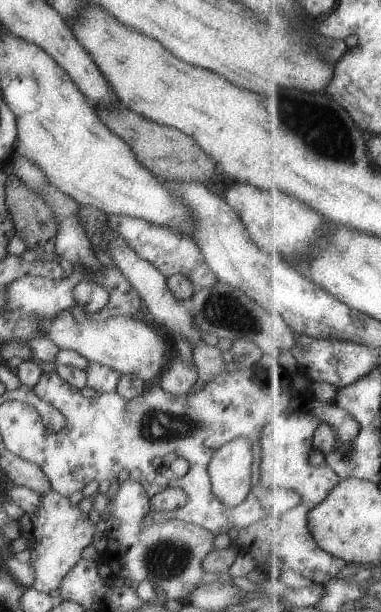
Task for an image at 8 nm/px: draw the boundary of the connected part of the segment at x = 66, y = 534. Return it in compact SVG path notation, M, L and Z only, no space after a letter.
M52 488L48 494L42 496L42 506L38 512L24 513L18 521L20 533L27 539L31 552L29 562L36 574L33 587L46 594L59 589L66 574L82 559L82 550L92 544L95 525L88 514L81 512L78 504L72 504L69 497L58 494Z

